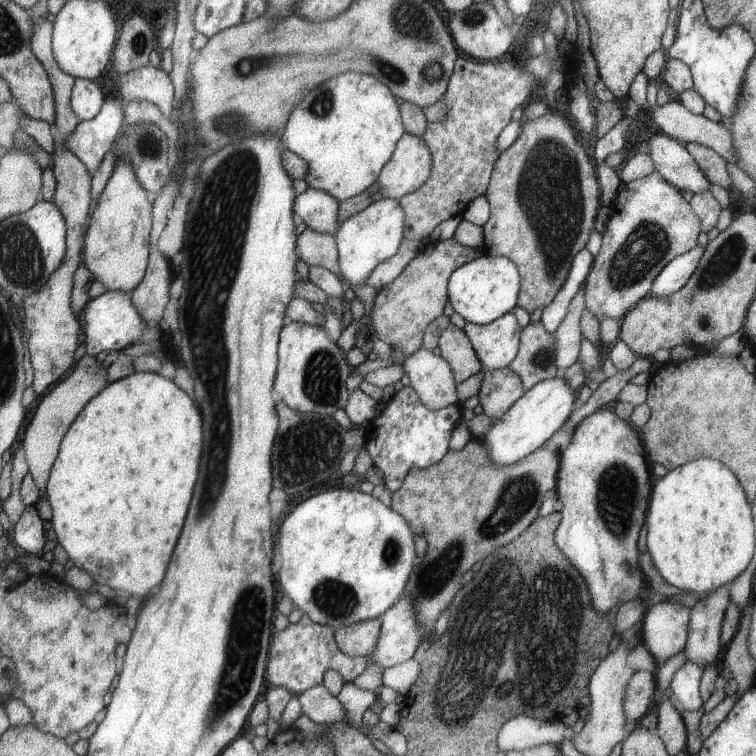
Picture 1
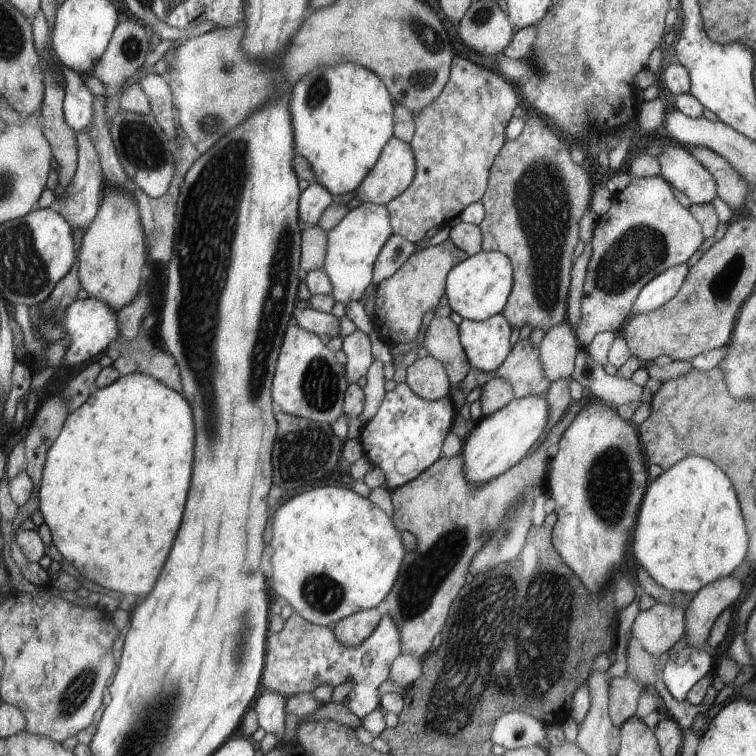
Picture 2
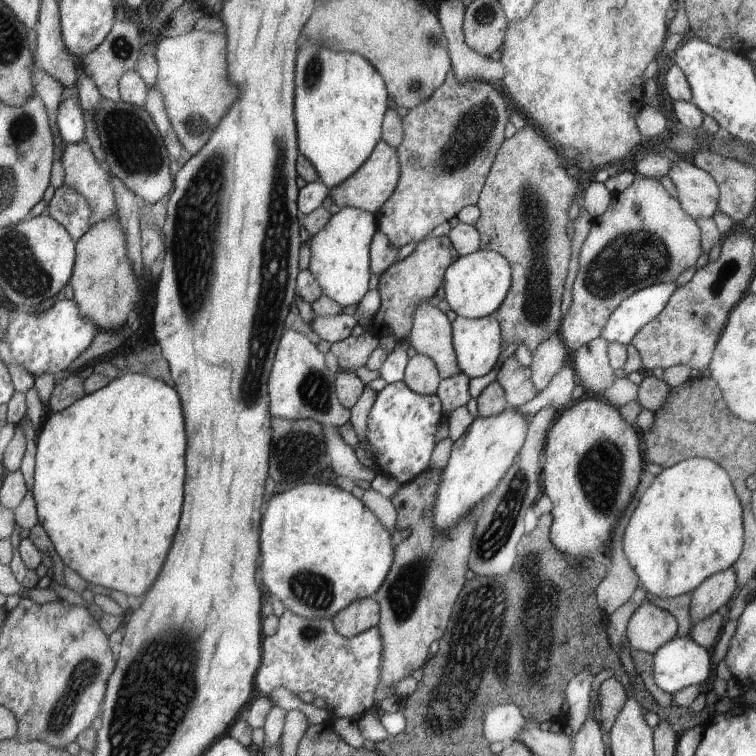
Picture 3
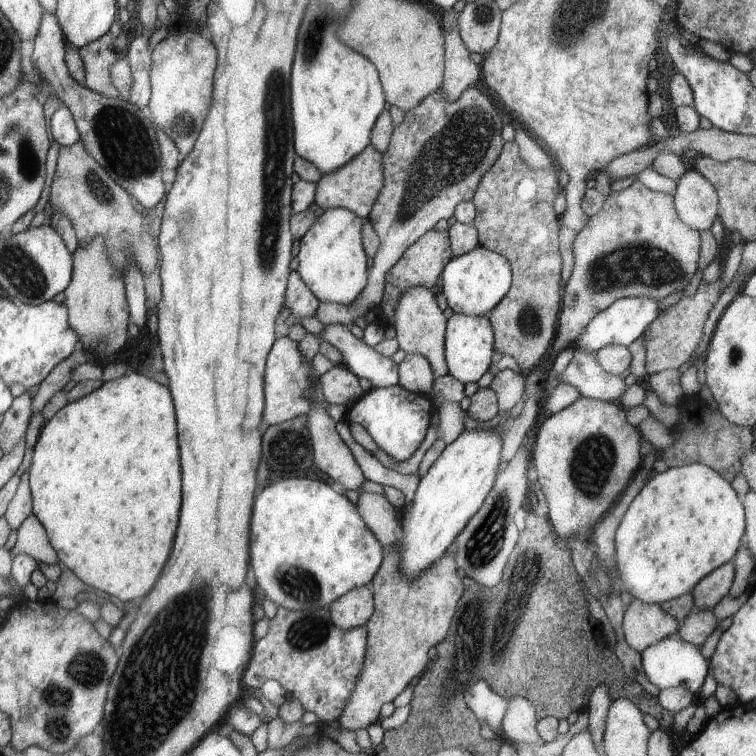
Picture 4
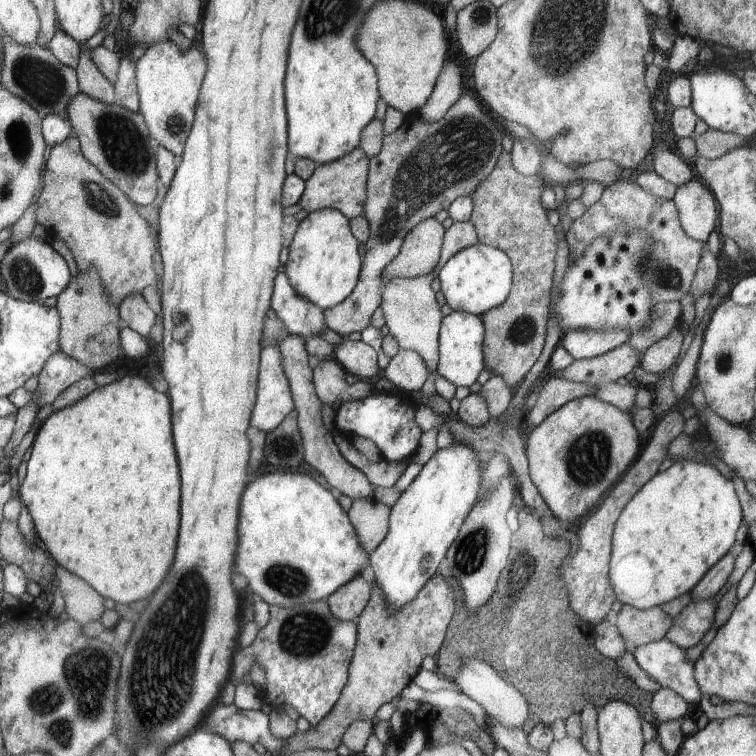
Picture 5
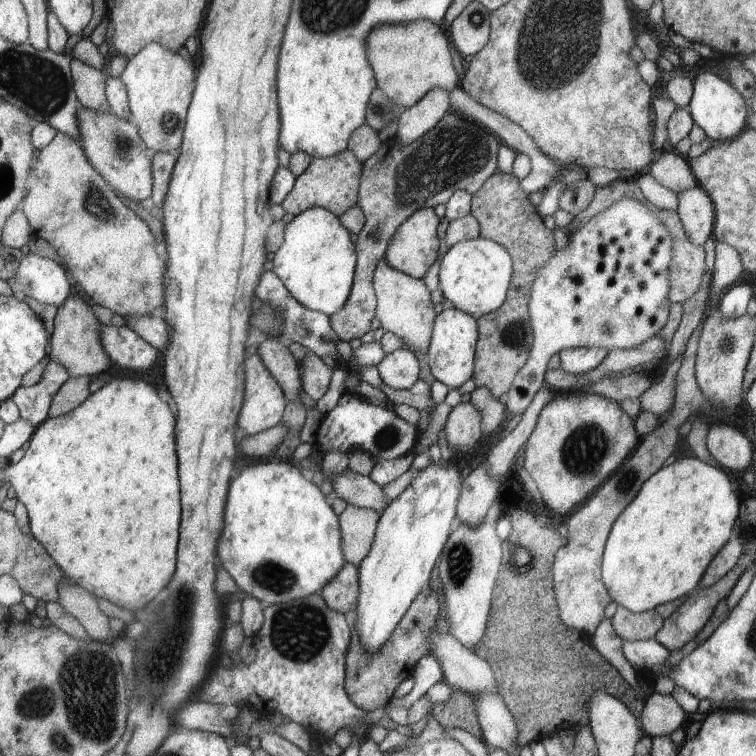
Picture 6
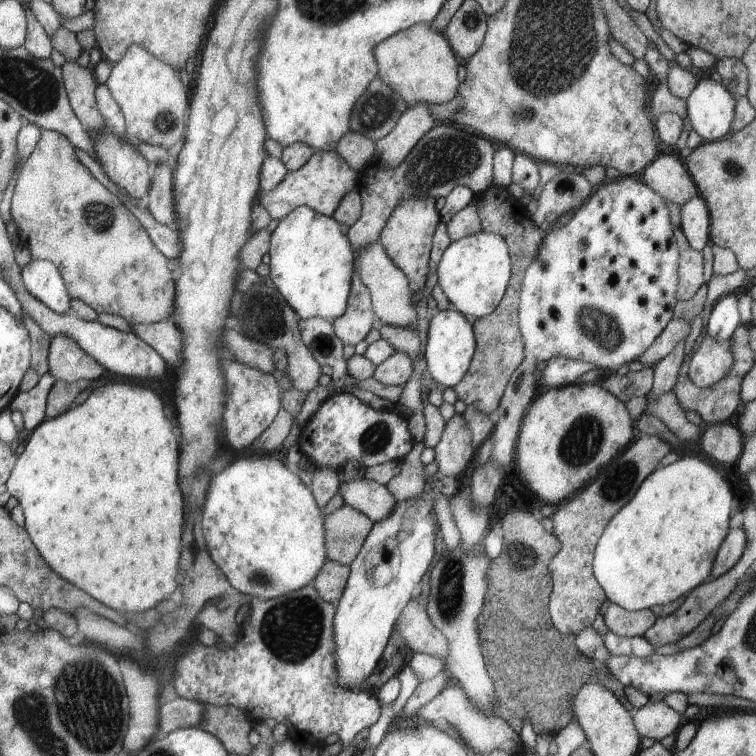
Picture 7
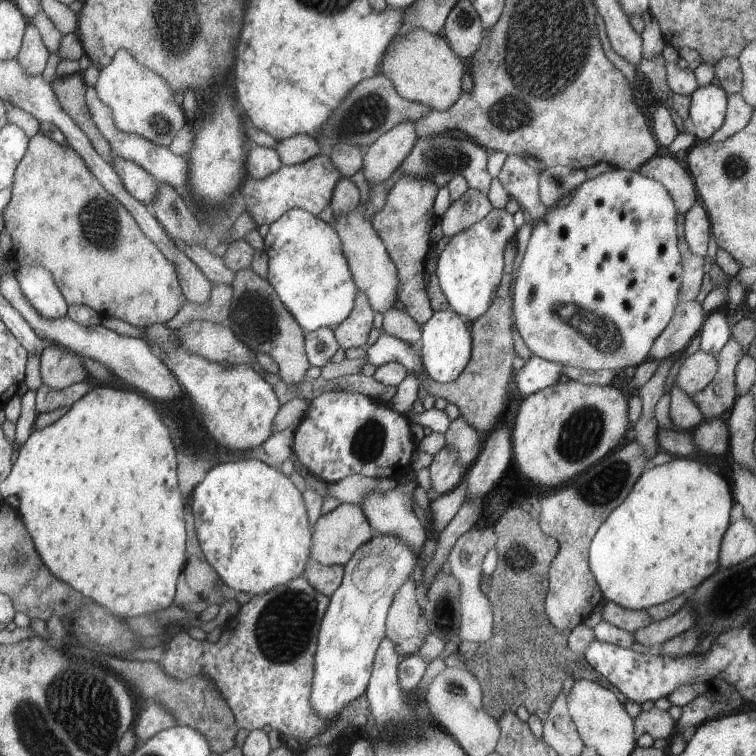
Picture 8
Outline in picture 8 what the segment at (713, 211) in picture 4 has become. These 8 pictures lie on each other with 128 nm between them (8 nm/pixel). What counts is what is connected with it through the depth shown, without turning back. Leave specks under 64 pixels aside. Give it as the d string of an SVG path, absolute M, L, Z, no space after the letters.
M694 204L684 213L683 236L692 253L705 256L707 238L709 238L709 222L702 204Z

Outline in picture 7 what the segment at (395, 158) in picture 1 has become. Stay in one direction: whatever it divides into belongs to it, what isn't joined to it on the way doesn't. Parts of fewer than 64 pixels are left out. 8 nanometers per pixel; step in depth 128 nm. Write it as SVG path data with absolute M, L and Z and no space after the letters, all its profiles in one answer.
M316 150L301 168L287 171L283 180L275 188L271 188L269 192L261 191L259 204L265 208L265 212L268 212L273 220L282 219L301 205L312 208L319 214L332 216L343 196L356 187L357 173L347 166L347 162L337 152Z

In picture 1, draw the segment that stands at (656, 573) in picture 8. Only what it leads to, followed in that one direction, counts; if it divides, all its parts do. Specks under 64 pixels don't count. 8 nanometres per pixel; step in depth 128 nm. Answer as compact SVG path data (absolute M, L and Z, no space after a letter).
M693 459L658 477L647 508L644 544L661 578L675 588L701 596L737 578L753 554L747 504L738 478L715 459Z

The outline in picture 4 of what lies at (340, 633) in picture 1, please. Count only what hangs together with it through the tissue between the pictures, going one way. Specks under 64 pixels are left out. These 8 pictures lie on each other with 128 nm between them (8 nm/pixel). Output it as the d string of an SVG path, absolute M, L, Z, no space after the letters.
M368 586L354 587L329 605L333 624L348 630L362 626L374 611L374 598Z

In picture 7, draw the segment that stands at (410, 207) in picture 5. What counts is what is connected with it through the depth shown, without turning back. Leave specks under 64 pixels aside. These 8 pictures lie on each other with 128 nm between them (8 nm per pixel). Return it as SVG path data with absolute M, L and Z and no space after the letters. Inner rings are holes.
M445 122L433 125L422 134L409 150L405 158L395 168L385 168L377 160L370 160L361 168L357 179L357 189L362 202L361 216L347 230L351 248L361 250L379 240L379 232L390 219L391 212L403 198L415 196L432 196L434 199L447 196L454 186L466 186L478 196L491 186L491 156L493 146L489 139L467 134L457 126ZM355 272L350 284L346 311L331 321L335 336L343 345L354 346L361 342L371 330L373 313L371 312L370 290L365 288L363 282L359 280L359 274Z

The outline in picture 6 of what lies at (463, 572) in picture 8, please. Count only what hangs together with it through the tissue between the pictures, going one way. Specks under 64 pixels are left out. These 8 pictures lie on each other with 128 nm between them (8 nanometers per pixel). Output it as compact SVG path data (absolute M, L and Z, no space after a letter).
M482 462L463 479L461 492L456 500L455 526L469 524L473 528L473 526L479 526L479 522L485 518L499 486L497 480L487 478L485 468L487 465Z

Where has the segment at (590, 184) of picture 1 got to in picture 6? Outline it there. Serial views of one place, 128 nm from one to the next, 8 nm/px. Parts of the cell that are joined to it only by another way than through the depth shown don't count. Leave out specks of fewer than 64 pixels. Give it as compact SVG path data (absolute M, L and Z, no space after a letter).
M495 172L471 195L470 213L478 222L480 236L503 245L513 258L513 275L505 302L494 311L479 317L480 333L478 347L475 348L475 368L474 374L470 376L475 387L485 386L495 400L503 399L514 382L514 376L530 355L531 344L534 343L530 313L527 312L531 282L535 280L538 266L553 254L552 230L547 230L541 218L533 214L535 208L527 200L527 194L519 188L519 179L503 172Z

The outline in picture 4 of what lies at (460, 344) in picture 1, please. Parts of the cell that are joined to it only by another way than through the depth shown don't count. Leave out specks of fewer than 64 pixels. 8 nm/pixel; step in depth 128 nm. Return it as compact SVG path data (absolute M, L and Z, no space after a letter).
M416 285L408 287L398 297L391 318L392 327L395 329L395 339L398 348L405 353L416 353L426 358L433 370L434 378L446 375L445 352L443 351L443 330L445 329L445 316L435 304L431 290Z

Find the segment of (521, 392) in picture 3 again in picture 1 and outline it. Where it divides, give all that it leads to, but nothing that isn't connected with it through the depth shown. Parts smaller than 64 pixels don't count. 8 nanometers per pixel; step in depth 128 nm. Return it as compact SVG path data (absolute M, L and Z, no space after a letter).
M528 322L522 328L522 336L519 339L518 354L506 366L511 372L515 372L522 381L523 390L529 390L537 382L551 379L559 371L553 364L553 334L547 334L541 322Z

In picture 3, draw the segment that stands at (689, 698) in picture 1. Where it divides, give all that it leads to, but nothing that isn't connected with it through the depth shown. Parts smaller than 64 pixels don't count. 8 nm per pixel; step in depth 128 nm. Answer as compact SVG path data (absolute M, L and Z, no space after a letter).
M689 636L669 640L652 655L653 682L669 694L702 683L713 667L708 650Z

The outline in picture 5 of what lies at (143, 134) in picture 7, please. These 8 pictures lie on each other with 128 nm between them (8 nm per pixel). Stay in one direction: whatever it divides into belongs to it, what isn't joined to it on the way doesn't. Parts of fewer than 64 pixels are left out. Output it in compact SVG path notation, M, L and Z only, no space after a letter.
M165 38L149 45L141 58L135 59L135 86L137 86L138 112L146 122L151 136L159 142L159 146L179 156L183 152L183 142L187 138L187 130L194 122L195 103L198 102L199 88L202 87L203 76L207 72L207 60L197 47L190 46L179 50L179 47Z

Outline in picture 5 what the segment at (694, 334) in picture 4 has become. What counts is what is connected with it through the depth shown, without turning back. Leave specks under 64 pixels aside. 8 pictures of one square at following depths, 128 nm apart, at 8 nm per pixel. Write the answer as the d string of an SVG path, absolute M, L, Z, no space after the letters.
M679 321L671 328L670 332L663 338L650 344L640 356L639 366L645 372L659 374L665 372L675 362L681 346L682 326Z

